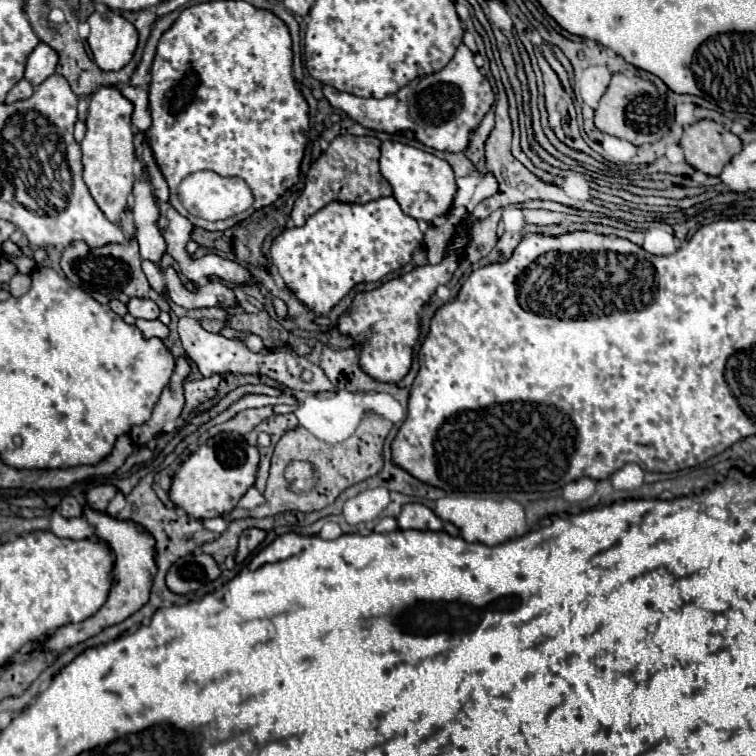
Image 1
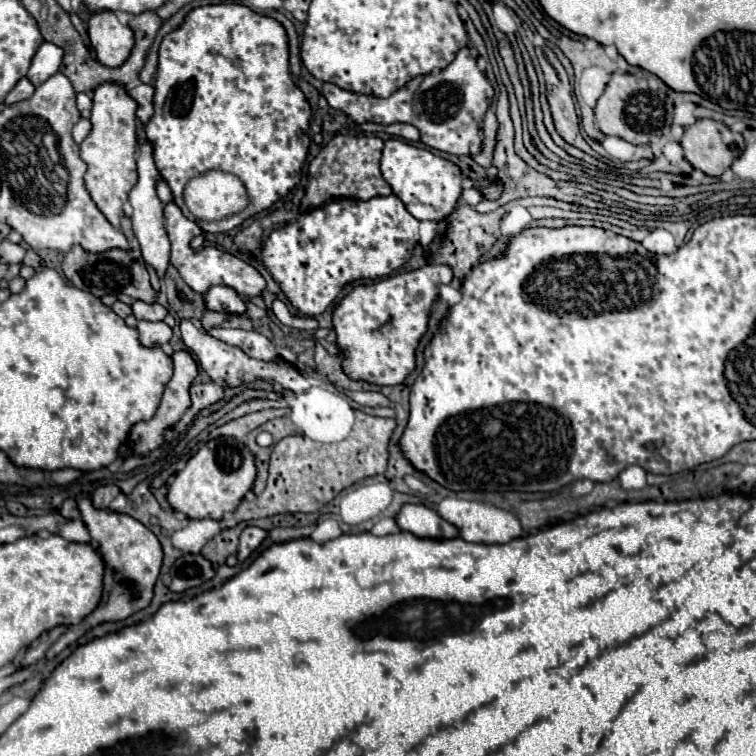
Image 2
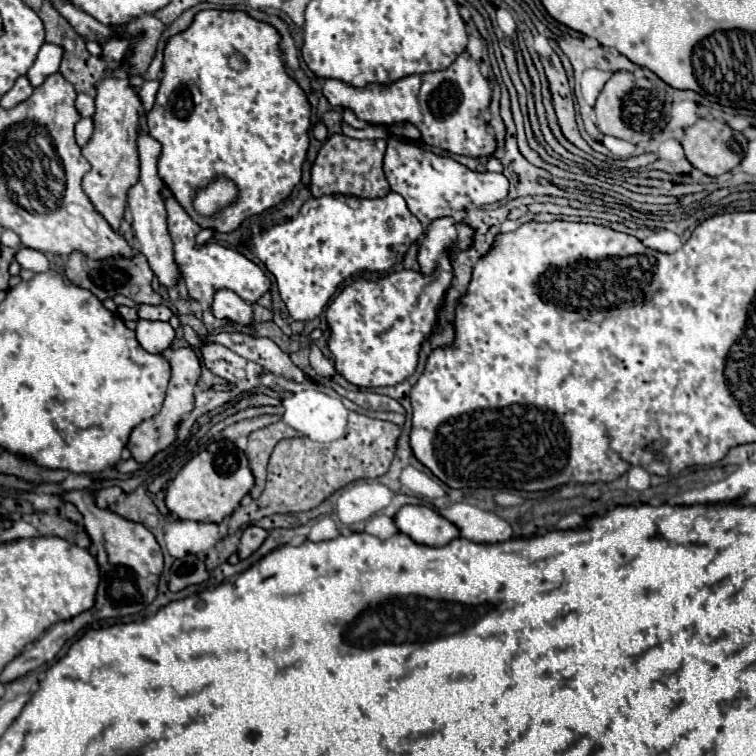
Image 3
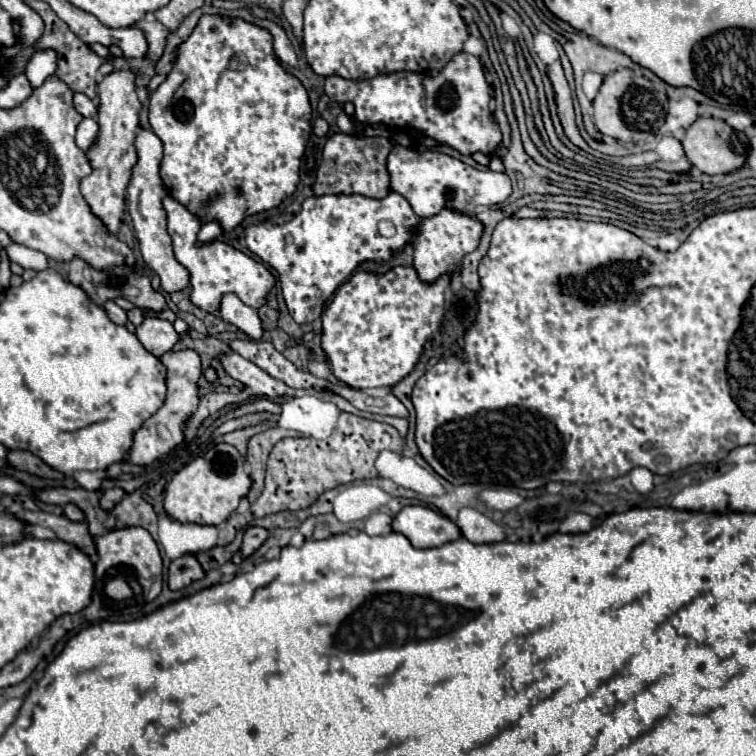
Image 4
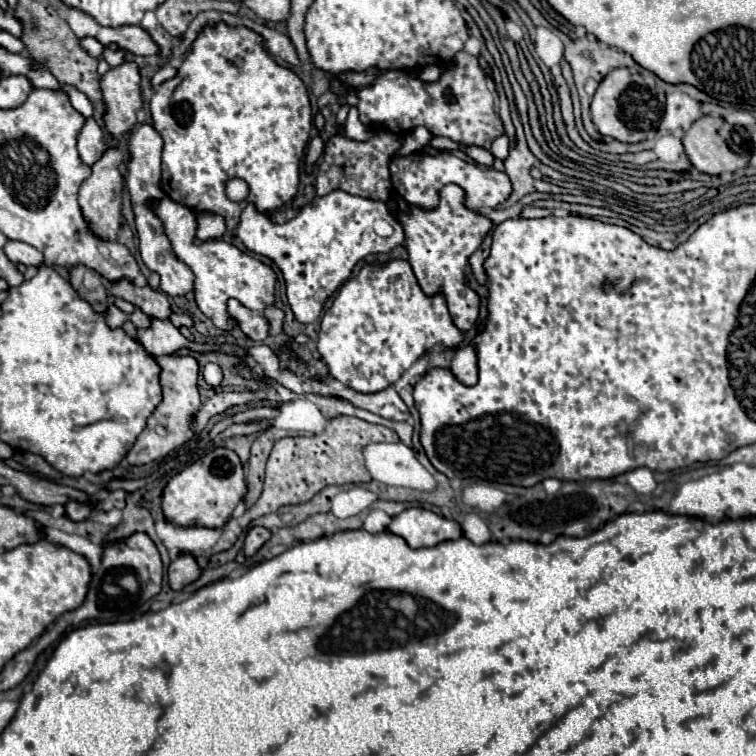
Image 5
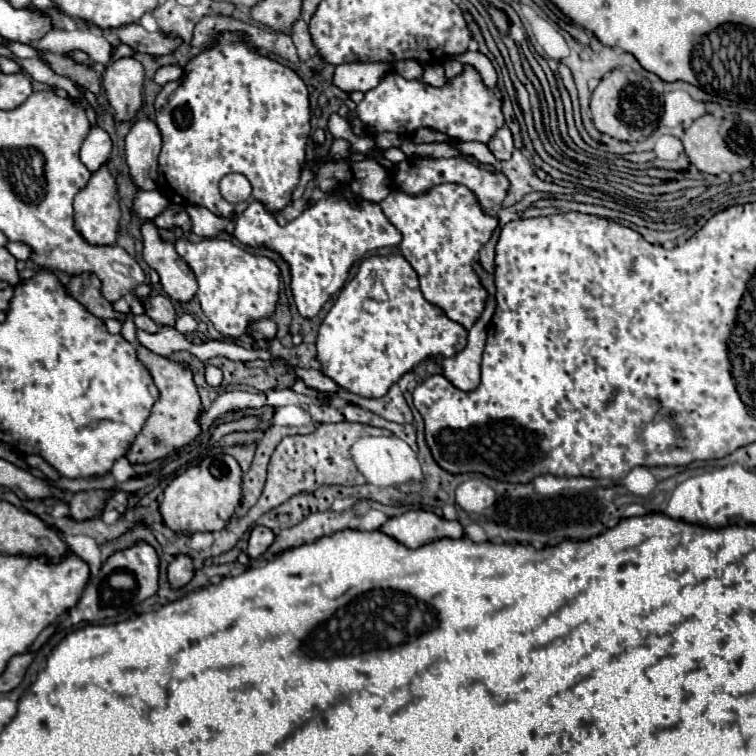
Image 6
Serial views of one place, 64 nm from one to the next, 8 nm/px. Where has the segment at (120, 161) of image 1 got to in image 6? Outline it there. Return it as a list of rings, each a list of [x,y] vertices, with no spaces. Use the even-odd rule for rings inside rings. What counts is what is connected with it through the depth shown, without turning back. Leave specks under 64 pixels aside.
[[[118,58],[106,66],[102,84],[116,120],[134,120],[142,104],[144,68],[136,58]],[[102,166],[98,172],[94,172],[88,186],[80,190],[74,198],[74,228],[88,244],[110,246],[116,244],[118,220],[120,220],[120,206],[116,200],[116,180],[108,172],[108,166]]]

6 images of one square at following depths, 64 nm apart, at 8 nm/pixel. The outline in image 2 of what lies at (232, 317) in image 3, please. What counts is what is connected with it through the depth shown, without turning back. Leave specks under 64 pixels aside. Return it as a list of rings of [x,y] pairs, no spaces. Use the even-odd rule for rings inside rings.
[[[212,286],[206,294],[206,308],[212,312],[228,312],[242,316],[246,312],[246,302],[228,286]]]

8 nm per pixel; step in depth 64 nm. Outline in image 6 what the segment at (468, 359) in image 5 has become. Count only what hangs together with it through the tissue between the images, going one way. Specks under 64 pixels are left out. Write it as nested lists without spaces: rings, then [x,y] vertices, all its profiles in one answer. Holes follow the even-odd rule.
[[[490,298],[480,320],[468,330],[466,348],[452,358],[440,360],[442,376],[458,390],[470,392],[470,390],[476,390],[480,384],[480,362],[482,362],[484,344],[486,344],[486,324],[494,314],[494,304],[496,300]]]

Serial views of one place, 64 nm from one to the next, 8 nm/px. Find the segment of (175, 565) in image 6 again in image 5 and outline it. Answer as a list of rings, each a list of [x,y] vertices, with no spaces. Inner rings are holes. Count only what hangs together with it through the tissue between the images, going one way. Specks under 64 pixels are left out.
[[[180,554],[170,566],[168,566],[168,580],[172,590],[182,590],[186,584],[194,582],[200,576],[200,568],[192,554]]]

